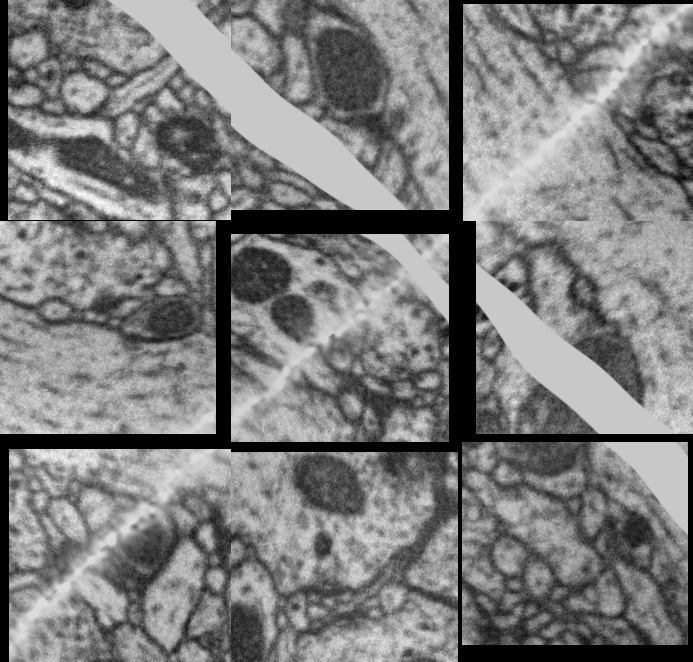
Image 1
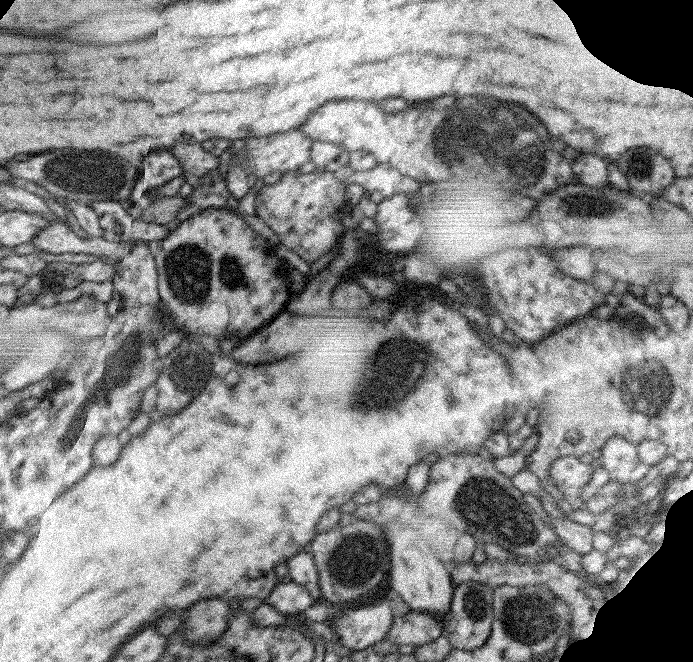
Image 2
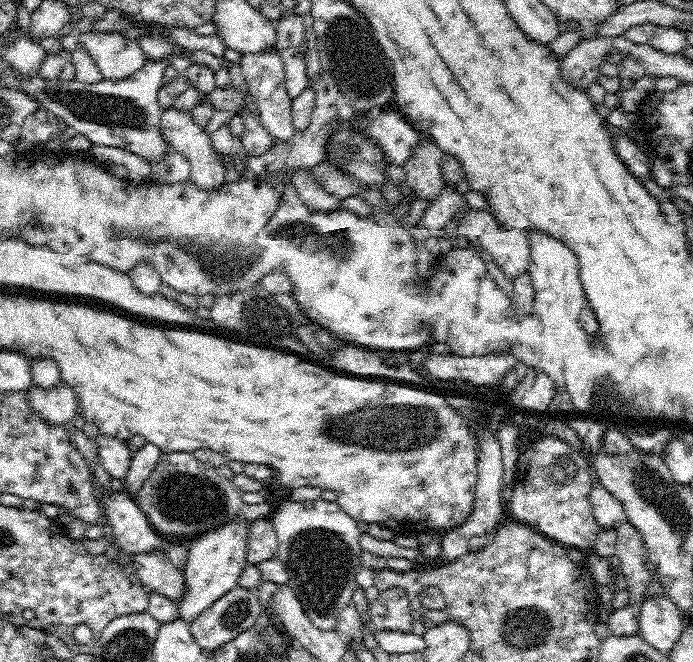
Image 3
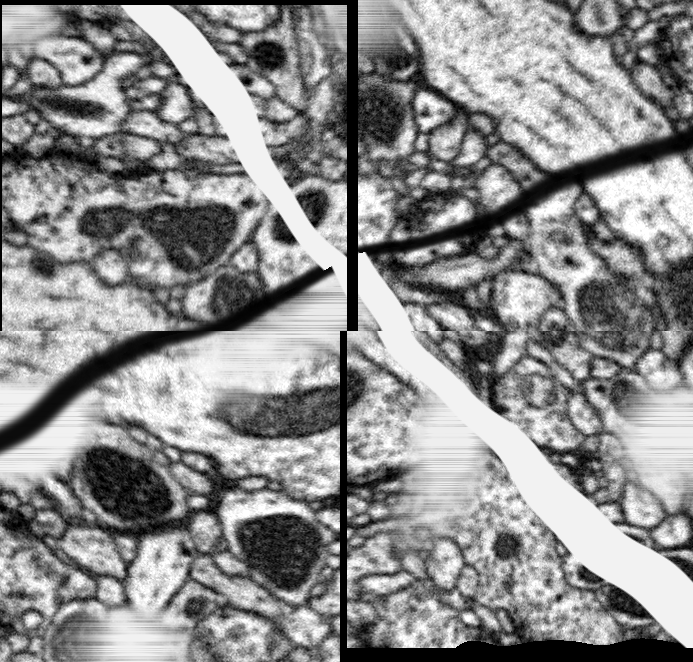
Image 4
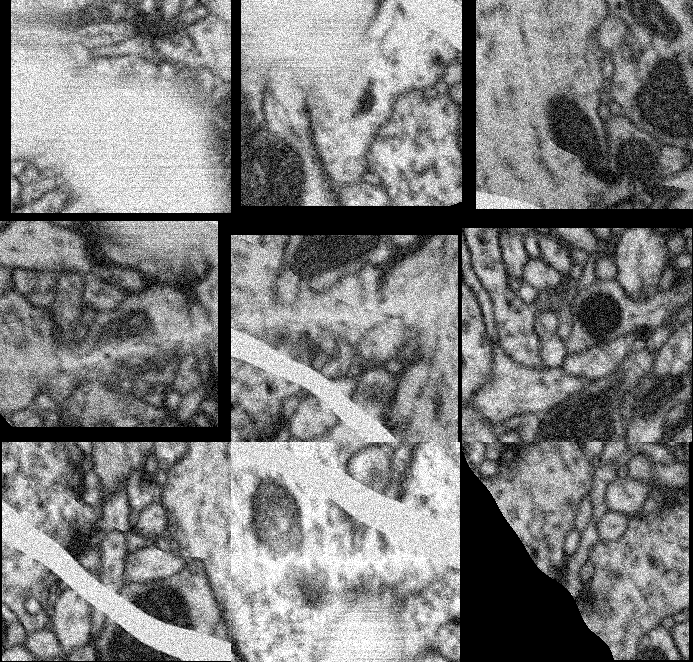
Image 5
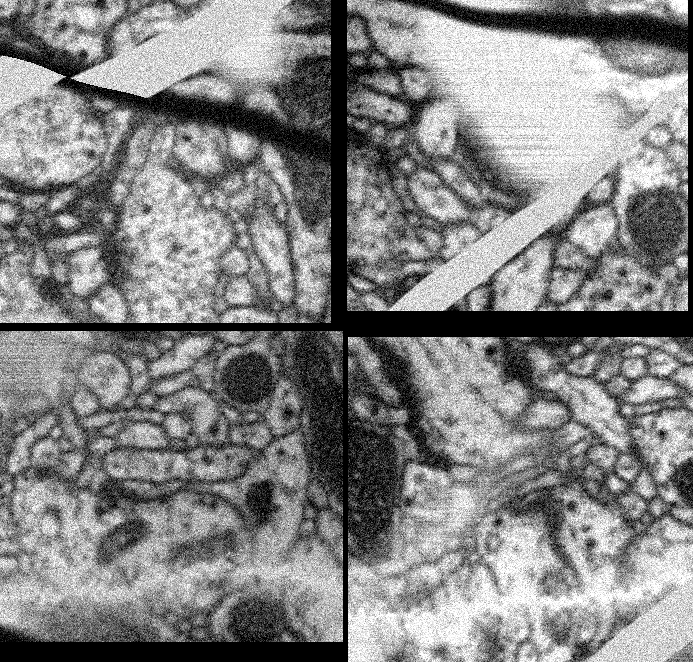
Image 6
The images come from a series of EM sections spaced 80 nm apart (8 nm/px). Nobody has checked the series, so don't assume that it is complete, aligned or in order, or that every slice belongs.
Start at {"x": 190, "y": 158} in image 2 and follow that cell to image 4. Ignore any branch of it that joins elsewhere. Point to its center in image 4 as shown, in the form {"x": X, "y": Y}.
{"x": 445, "y": 138}

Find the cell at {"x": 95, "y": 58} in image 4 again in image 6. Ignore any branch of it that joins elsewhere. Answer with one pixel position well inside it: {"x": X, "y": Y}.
{"x": 105, "y": 374}

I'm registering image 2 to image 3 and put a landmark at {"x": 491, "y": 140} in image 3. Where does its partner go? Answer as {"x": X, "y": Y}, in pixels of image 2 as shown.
{"x": 220, "y": 99}

